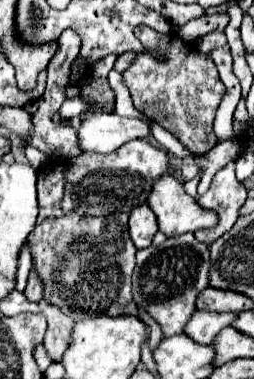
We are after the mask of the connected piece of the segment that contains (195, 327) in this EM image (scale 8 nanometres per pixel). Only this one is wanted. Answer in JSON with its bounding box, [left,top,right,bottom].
[183,311,235,345]

